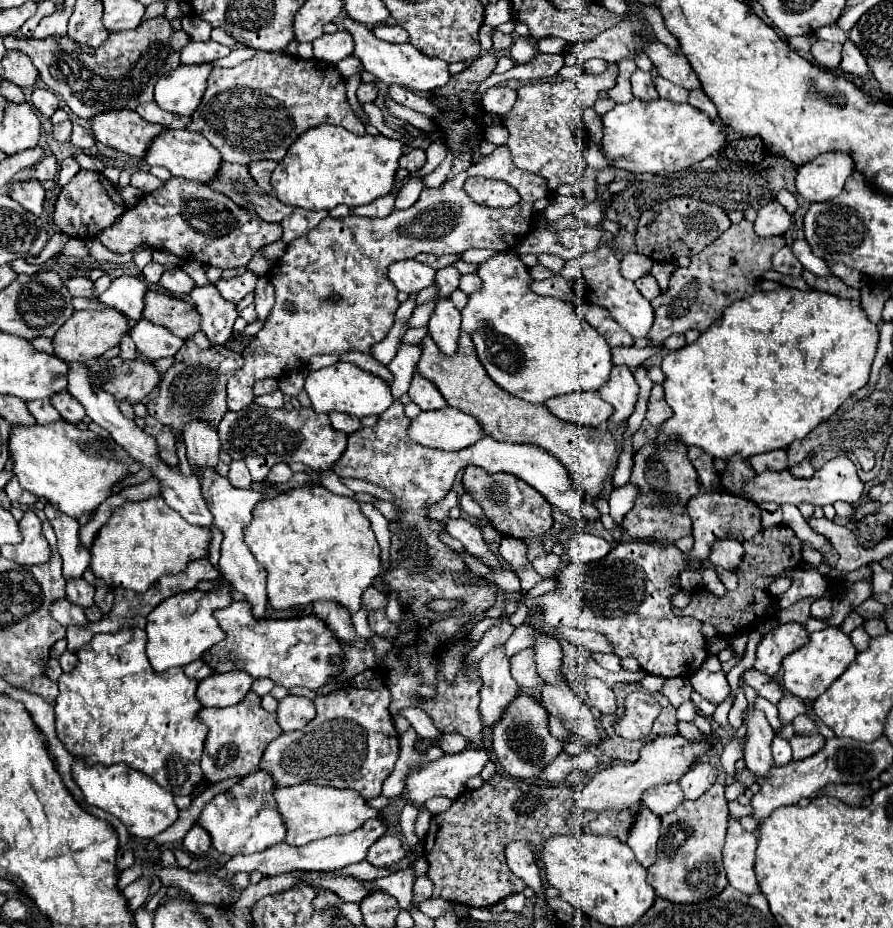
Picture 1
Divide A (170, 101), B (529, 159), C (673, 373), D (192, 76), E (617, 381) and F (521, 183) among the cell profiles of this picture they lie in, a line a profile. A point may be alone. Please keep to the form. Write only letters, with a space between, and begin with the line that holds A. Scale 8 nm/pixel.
A D
B
C
E
F

